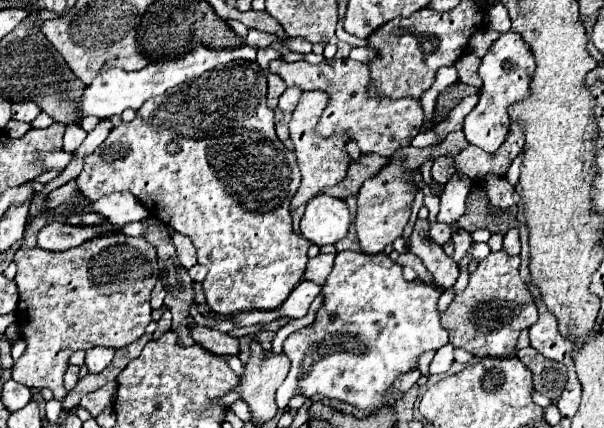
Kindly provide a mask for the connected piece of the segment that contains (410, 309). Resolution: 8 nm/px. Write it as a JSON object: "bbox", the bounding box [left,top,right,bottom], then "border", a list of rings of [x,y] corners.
{"bbox":[276,252,448,412],"border":[[[338,252],[334,260],[334,268],[326,278],[320,296],[324,304],[316,312],[316,320],[292,332],[284,340],[284,354],[290,358],[292,366],[276,391],[276,404],[285,409],[292,396],[302,394],[304,398],[330,398],[348,402],[358,410],[380,412],[382,408],[394,406],[400,396],[394,396],[392,384],[402,374],[416,370],[418,360],[426,350],[438,350],[448,344],[448,330],[440,324],[440,316],[436,310],[438,298],[442,290],[424,282],[406,282],[402,278],[402,266],[392,262],[384,252],[380,254],[362,254],[362,252]]]}

